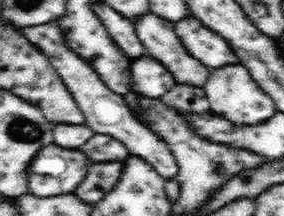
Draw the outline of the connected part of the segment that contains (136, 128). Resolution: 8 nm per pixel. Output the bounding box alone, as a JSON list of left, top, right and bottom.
[19,22,179,180]

